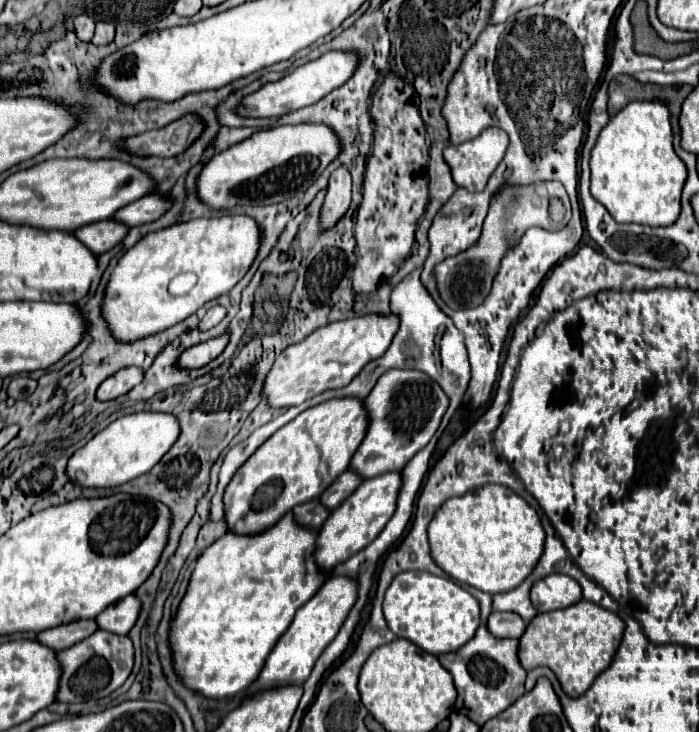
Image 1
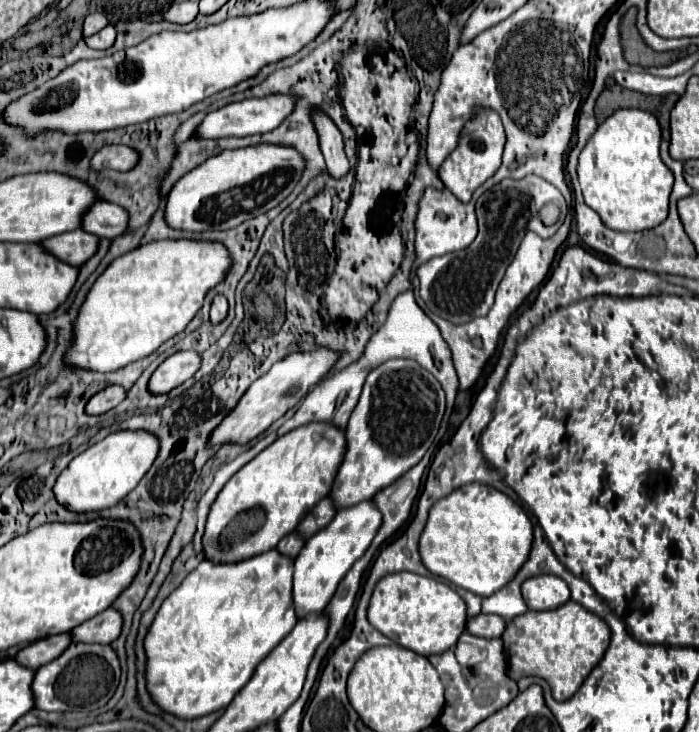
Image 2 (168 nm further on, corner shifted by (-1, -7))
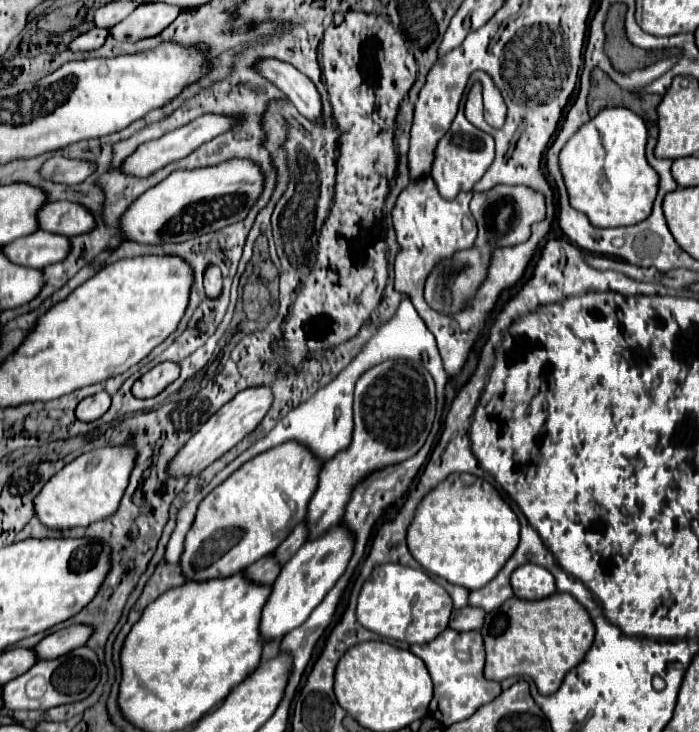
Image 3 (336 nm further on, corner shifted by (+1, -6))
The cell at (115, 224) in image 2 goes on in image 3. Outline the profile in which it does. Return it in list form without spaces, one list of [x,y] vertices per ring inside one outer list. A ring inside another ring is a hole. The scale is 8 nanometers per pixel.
[[[56,201],[42,205],[42,209],[38,211],[38,225],[42,231],[74,237],[88,233],[94,221],[92,213],[88,213],[86,207],[70,201]]]

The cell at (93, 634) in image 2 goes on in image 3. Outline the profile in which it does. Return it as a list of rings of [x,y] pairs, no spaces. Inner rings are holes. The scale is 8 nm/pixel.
[[[70,625],[66,629],[58,629],[50,635],[46,635],[36,647],[36,659],[52,659],[52,657],[62,657],[66,653],[70,653],[76,647],[82,647],[84,641],[88,641],[90,637],[90,627],[84,625]]]

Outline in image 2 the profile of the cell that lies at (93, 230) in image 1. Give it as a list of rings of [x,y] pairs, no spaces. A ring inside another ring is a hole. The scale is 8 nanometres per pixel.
[[[74,230],[74,232],[66,232],[62,236],[48,238],[42,244],[52,254],[58,254],[58,258],[62,258],[64,262],[68,262],[72,266],[82,266],[86,260],[90,260],[96,254],[100,238],[90,232],[84,232],[84,230]]]

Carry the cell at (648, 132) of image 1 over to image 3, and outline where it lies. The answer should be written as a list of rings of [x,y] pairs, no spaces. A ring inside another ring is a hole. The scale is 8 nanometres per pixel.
[[[612,107],[584,123],[560,151],[558,163],[570,205],[584,213],[594,227],[634,225],[650,215],[658,177],[644,157],[646,137],[646,125],[634,111]]]

